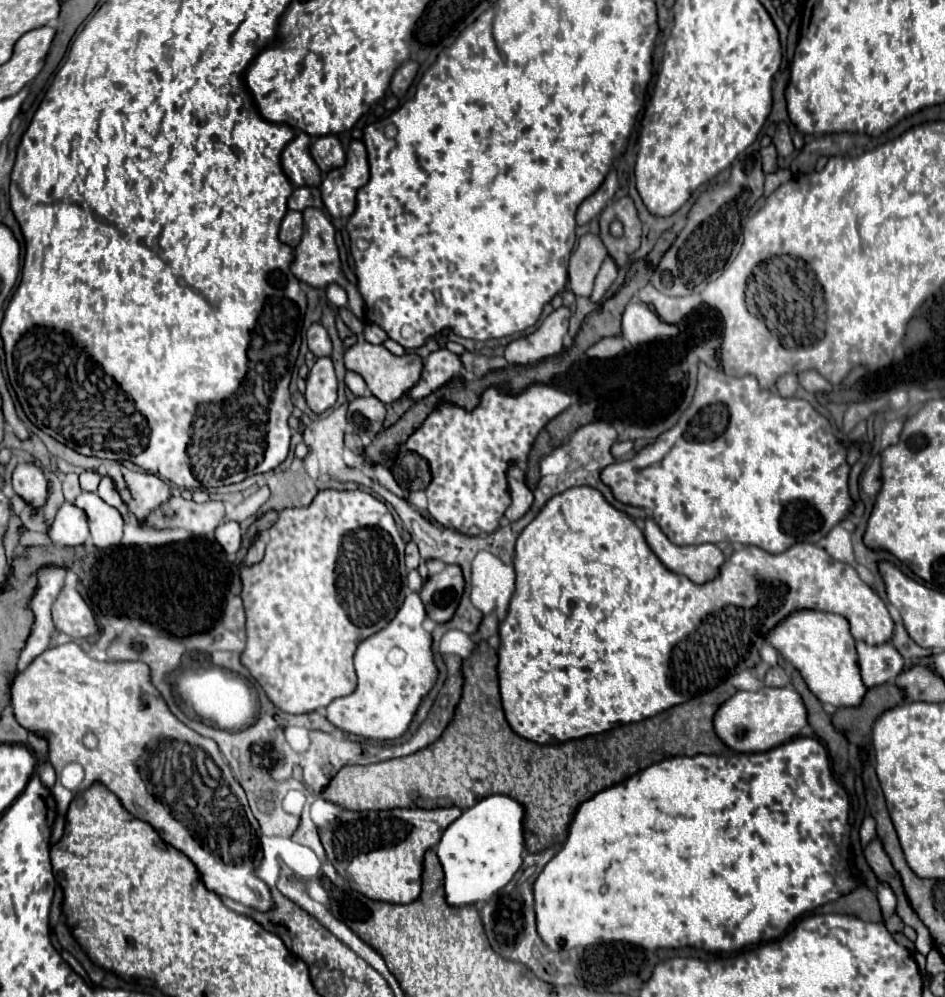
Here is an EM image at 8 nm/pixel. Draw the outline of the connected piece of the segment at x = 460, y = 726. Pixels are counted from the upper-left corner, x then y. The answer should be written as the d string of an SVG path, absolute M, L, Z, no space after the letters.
M479 642L475 652L463 660L463 696L457 706L455 718L449 724L449 728L443 732L443 736L429 746L433 754L411 754L405 758L393 758L387 762L367 764L367 766L349 766L343 768L343 772L337 772L333 778L333 784L323 790L323 798L337 802L339 806L347 810L393 810L393 808L449 808L459 806L461 810L467 810L469 806L477 804L481 798L489 794L507 794L515 798L525 808L525 830L527 830L527 848L531 852L549 848L549 846L561 846L567 840L569 824L573 822L573 816L577 808L593 798L597 792L623 782L629 774L637 774L641 768L661 762L665 758L673 756L695 756L695 754L715 754L723 752L725 744L717 738L713 728L713 716L719 710L717 700L691 700L685 704L679 704L675 708L665 710L665 714L659 714L655 718L647 718L637 724L627 724L613 728L609 732L581 738L579 742L565 742L561 748L557 746L541 746L535 742L529 742L521 736L517 736L509 722L505 720L505 712L501 706L501 694L499 694L499 678L497 678L497 650L493 650L487 642Z

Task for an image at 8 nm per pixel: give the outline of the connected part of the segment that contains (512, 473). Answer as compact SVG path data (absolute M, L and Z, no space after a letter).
M509 462L509 468L507 468L507 492L511 496L511 504L505 512L505 516L513 522L517 518L521 518L531 502L533 502L533 494L529 492L529 488L525 486L525 470L519 468L517 462Z

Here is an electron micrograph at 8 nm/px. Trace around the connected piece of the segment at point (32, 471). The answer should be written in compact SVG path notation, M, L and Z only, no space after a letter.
M19 464L13 472L13 490L21 496L33 510L47 504L47 480L43 470L35 464Z

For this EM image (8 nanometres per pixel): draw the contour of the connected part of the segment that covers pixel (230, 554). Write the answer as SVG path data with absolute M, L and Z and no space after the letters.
M225 522L225 524L221 524L217 528L215 538L223 546L229 562L235 562L235 554L241 548L241 536L243 536L243 530L241 530L241 526L237 522Z

